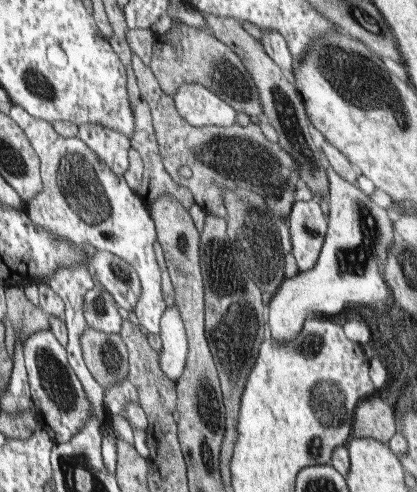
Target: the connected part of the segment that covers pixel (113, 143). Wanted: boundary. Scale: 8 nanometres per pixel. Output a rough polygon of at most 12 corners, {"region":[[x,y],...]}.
{"region":[[83,124],[77,136],[124,176],[129,137],[99,124]]}

